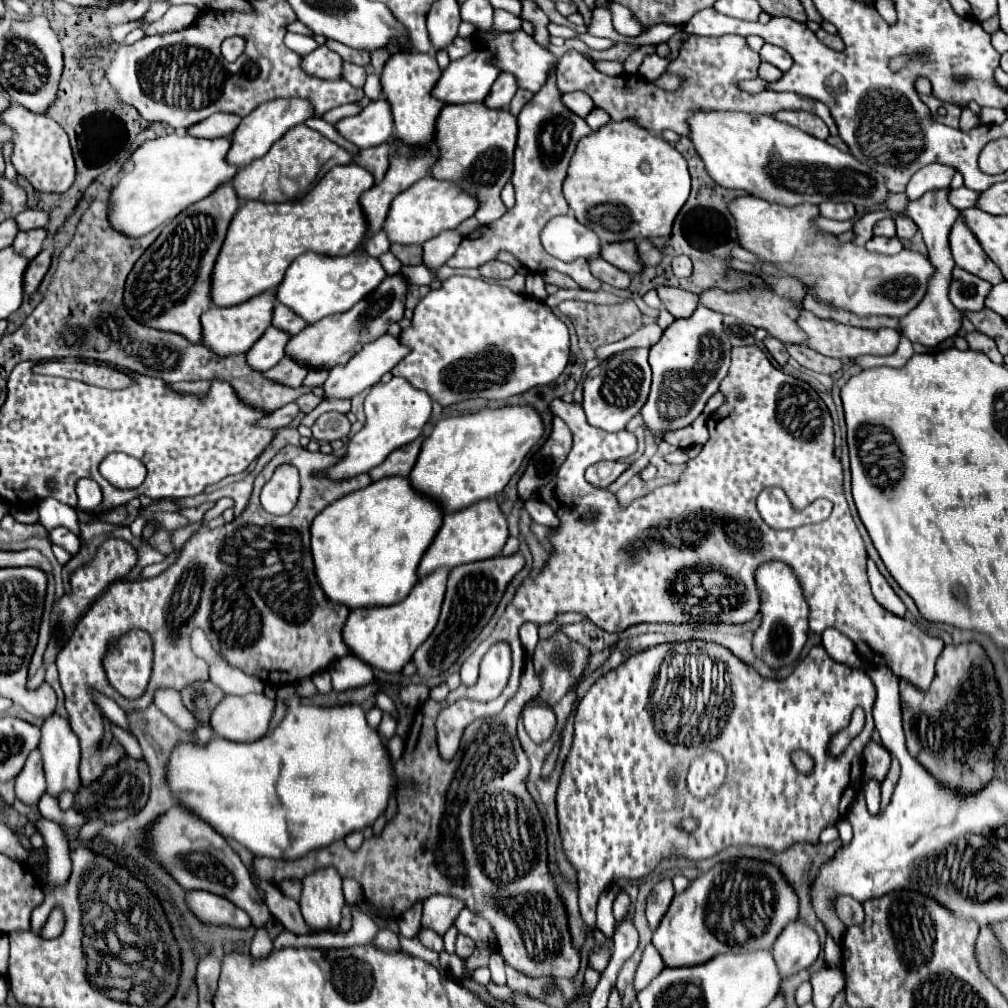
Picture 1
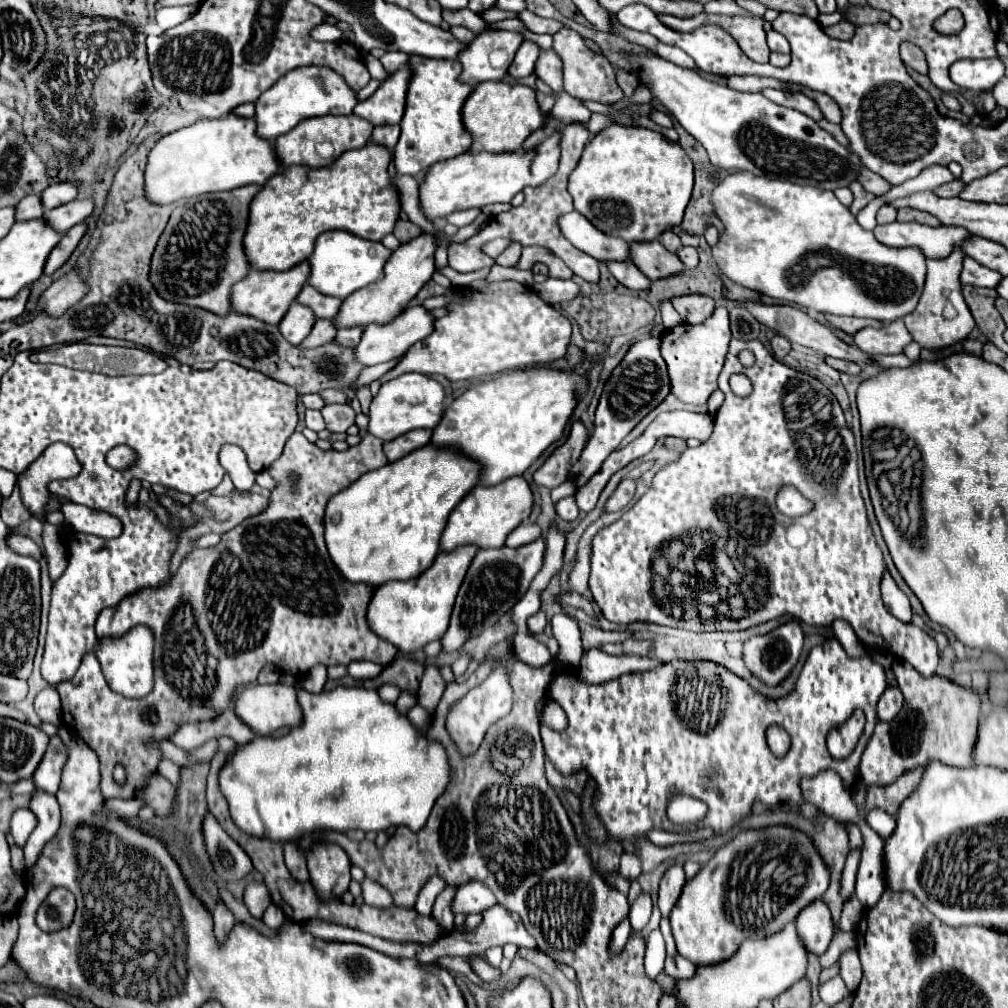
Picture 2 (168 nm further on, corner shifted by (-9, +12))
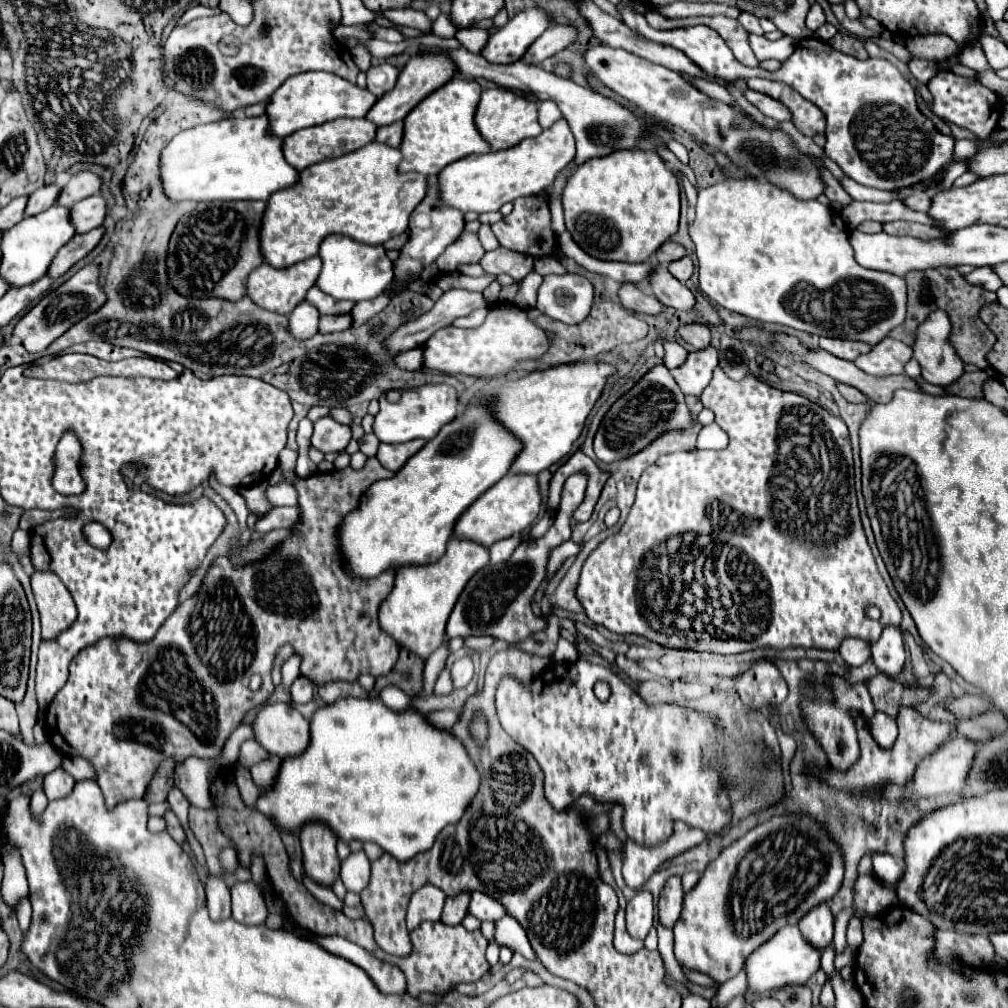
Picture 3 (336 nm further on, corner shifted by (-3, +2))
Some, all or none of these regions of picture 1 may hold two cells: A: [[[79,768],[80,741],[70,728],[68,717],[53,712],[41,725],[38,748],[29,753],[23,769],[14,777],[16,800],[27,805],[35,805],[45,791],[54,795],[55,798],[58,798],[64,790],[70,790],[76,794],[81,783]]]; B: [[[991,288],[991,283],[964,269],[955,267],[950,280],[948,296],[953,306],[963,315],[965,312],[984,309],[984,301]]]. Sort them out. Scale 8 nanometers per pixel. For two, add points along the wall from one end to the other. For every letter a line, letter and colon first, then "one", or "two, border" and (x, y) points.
A: two, border (38, 747), (43, 765), (46, 790)
B: one

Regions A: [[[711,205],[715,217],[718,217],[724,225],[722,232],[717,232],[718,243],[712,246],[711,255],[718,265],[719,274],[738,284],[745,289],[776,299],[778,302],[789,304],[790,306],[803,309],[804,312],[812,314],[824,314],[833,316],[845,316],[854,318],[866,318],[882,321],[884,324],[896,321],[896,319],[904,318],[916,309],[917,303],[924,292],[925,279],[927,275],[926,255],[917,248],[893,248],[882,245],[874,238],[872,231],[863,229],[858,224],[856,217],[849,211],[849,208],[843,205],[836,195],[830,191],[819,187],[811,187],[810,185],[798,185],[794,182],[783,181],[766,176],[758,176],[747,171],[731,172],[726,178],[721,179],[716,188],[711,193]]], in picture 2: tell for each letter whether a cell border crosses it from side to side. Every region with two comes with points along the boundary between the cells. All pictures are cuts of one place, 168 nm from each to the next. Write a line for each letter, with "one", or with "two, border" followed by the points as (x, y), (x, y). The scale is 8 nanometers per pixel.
A: one

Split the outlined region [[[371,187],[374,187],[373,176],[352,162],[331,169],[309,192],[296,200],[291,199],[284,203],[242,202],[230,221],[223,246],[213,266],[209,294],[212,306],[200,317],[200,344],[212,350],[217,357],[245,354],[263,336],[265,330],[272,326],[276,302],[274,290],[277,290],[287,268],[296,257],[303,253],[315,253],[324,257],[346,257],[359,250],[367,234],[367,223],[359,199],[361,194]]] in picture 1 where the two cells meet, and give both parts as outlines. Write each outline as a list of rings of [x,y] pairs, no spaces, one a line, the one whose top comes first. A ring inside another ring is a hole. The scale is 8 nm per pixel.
[[[352,162],[331,169],[309,192],[296,200],[291,199],[284,203],[242,202],[230,221],[223,246],[213,266],[209,294],[212,306],[233,307],[266,291],[277,290],[289,265],[303,253],[315,253],[324,257],[346,257],[359,250],[367,234],[367,223],[359,199],[361,194],[371,187],[374,187],[373,176]]]
[[[266,291],[233,307],[214,307],[201,314],[202,338],[200,344],[212,350],[217,357],[245,354],[257,342],[265,330],[272,326],[272,314],[276,297],[274,291]]]

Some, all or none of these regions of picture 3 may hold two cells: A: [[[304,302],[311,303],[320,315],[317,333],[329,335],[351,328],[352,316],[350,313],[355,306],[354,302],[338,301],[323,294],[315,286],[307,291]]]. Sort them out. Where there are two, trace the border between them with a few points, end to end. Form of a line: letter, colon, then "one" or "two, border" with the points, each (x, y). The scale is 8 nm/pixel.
A: two, border (349, 314), (323, 314), (320, 316)

